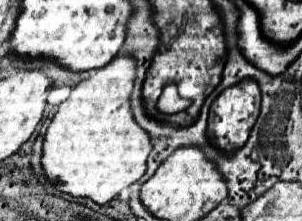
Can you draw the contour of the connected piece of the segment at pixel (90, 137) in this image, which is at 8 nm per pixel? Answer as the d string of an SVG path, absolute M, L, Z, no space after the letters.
M119 54L107 66L95 70L91 78L79 82L71 90L69 98L59 104L45 134L41 164L47 174L47 180L59 184L61 192L67 192L71 196L91 198L97 204L107 204L123 188L137 182L145 174L147 158L149 152L153 150L153 142L151 136L137 124L131 112L131 90L133 90L135 72L137 72L137 60L133 60L133 56Z

